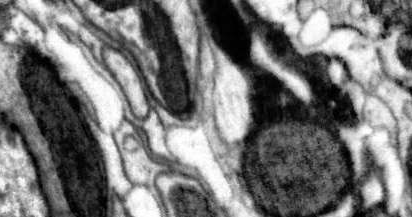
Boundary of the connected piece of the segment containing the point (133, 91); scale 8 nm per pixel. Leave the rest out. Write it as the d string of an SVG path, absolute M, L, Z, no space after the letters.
M109 46L103 48L103 62L105 62L107 70L115 76L115 80L121 84L121 88L123 88L123 92L131 104L133 114L137 118L145 118L149 112L149 102L145 96L141 76L135 70L135 66L119 50L109 48Z

